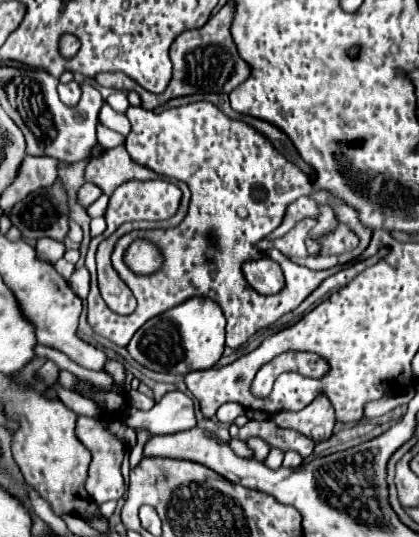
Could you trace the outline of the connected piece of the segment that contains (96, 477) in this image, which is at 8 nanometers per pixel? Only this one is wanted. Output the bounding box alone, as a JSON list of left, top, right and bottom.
[77,412,125,502]

